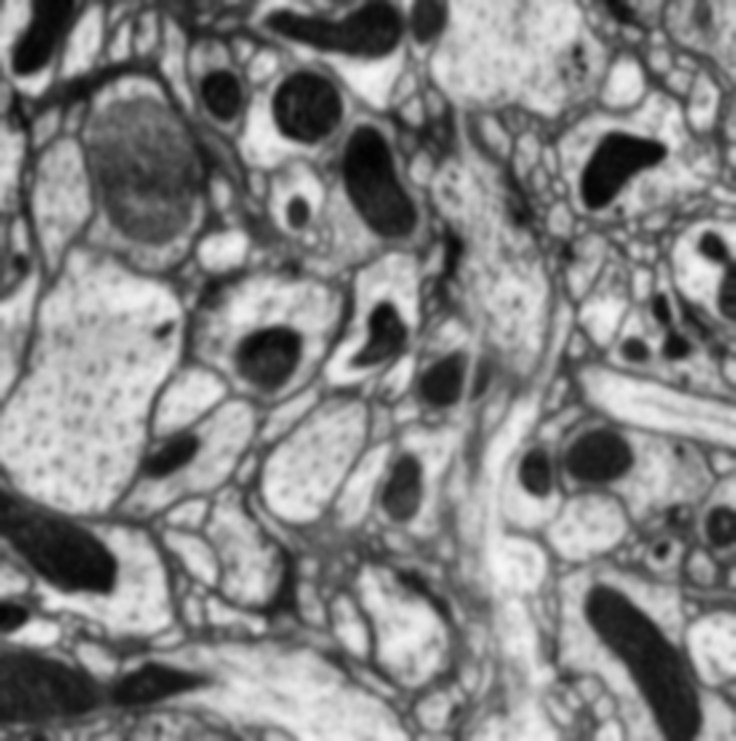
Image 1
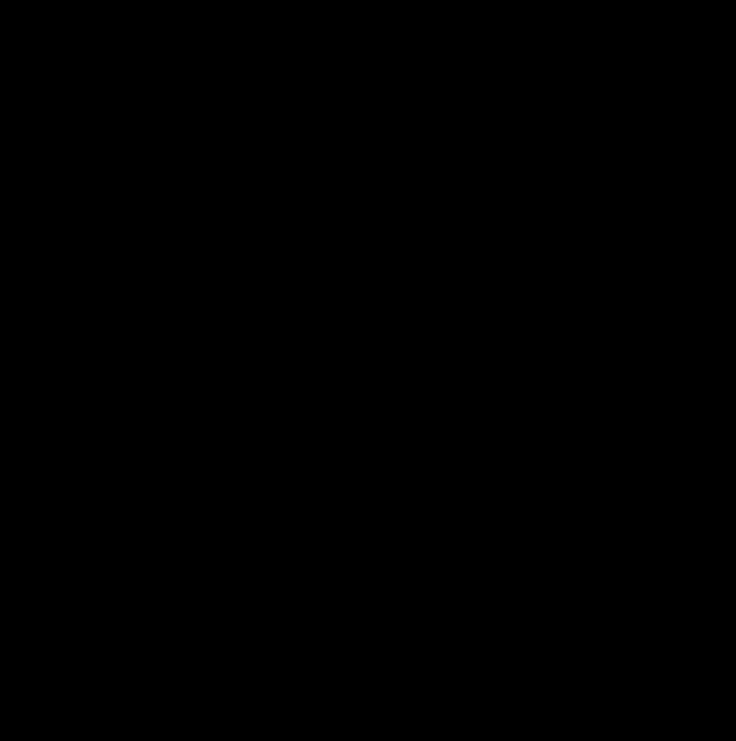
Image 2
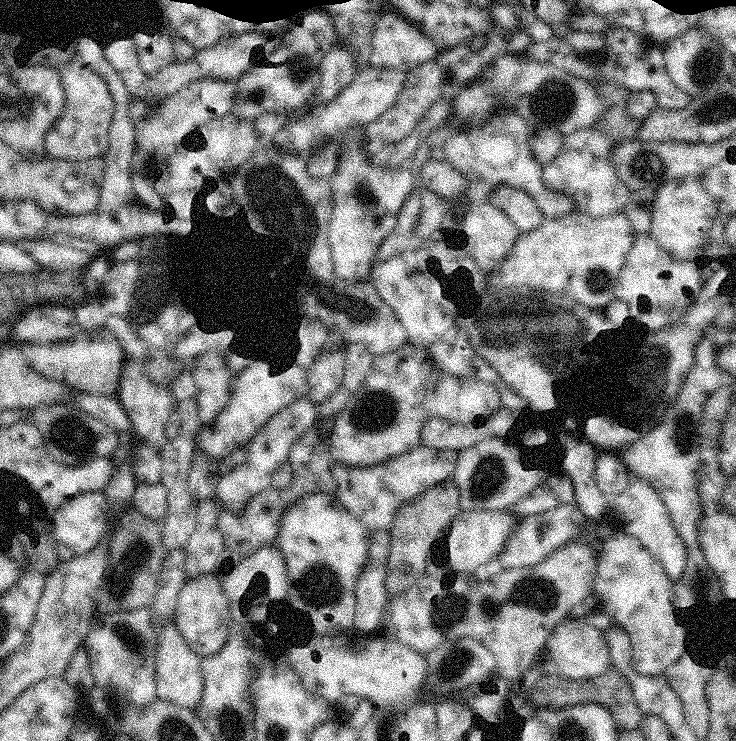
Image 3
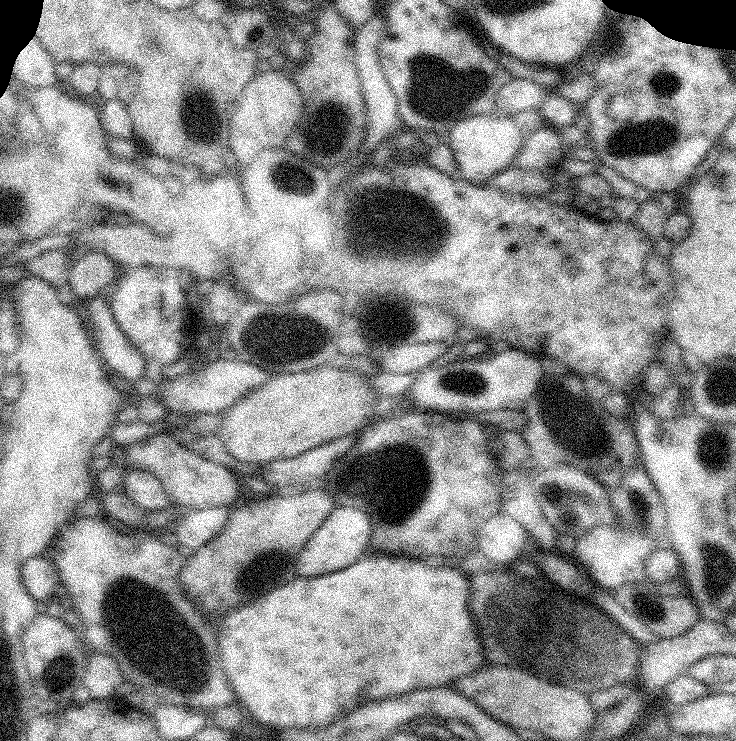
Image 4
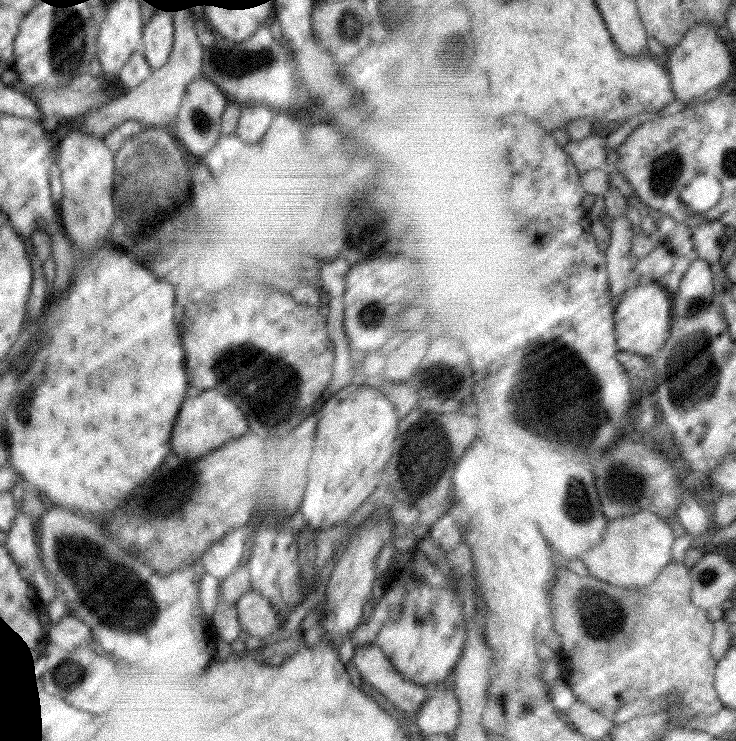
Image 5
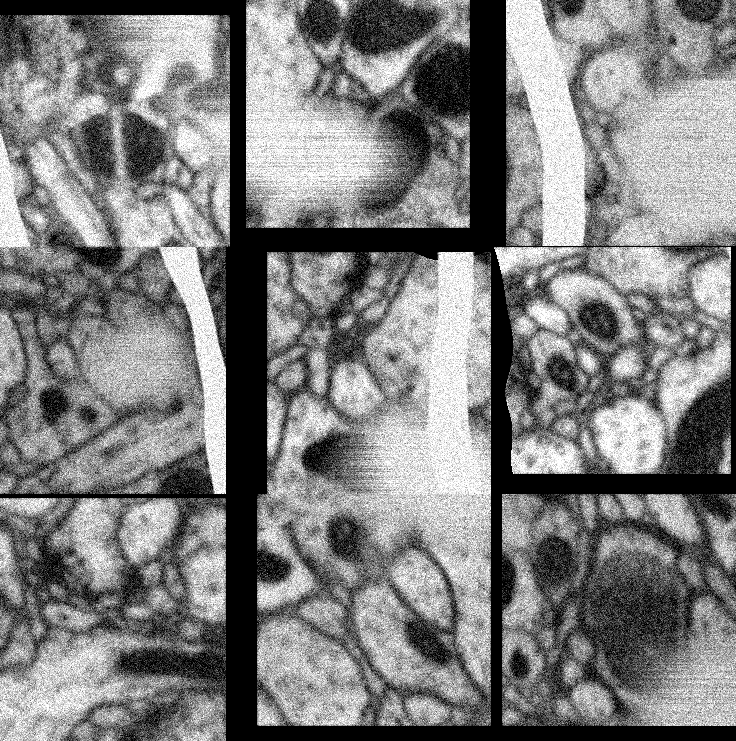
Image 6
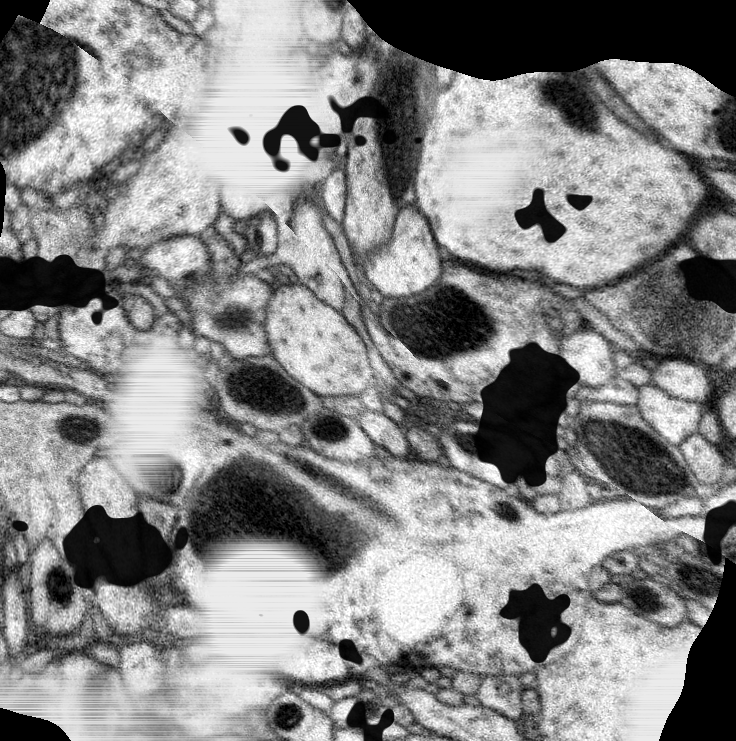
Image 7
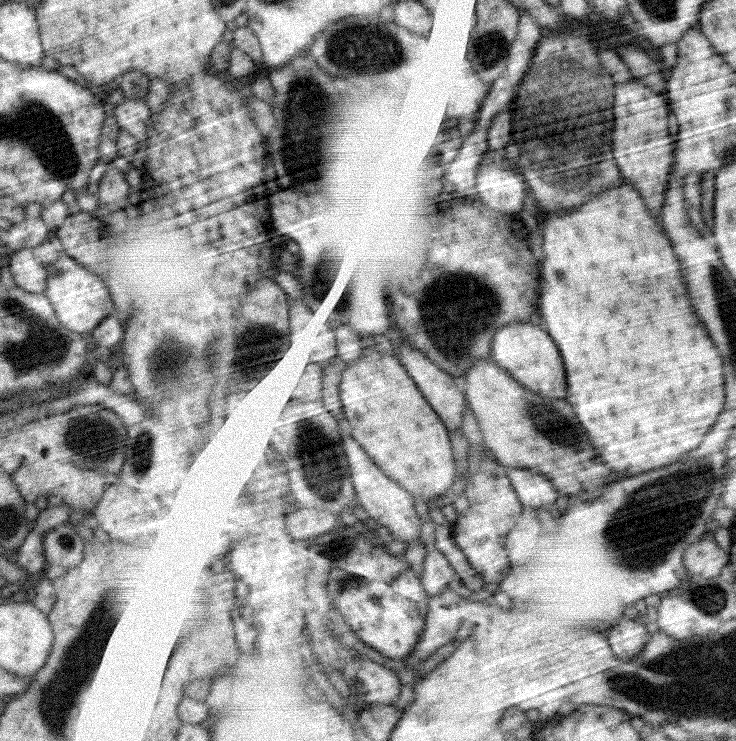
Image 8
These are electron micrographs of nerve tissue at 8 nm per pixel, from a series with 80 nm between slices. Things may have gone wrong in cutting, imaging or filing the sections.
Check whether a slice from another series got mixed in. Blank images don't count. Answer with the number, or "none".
3

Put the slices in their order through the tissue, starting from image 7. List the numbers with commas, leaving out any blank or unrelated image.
7, 5, 4, 8, 1, 6

